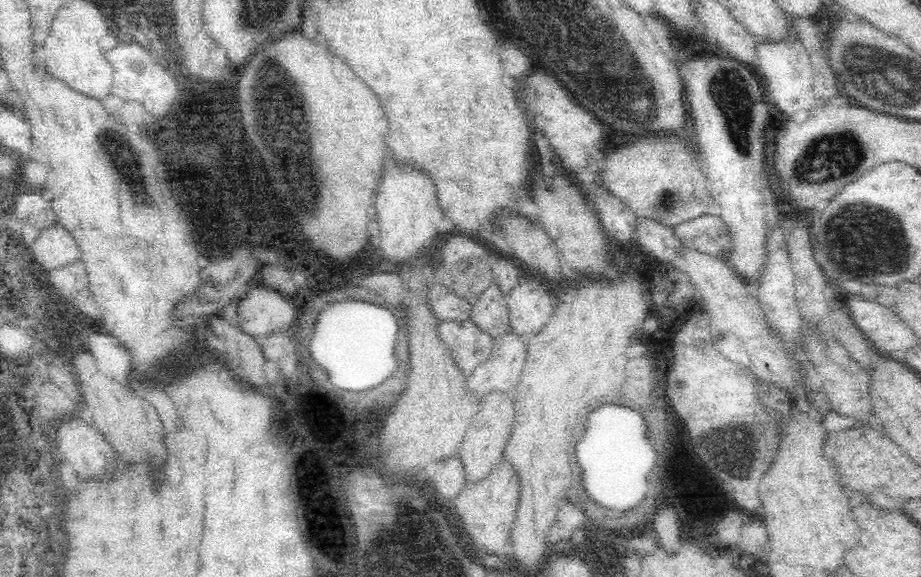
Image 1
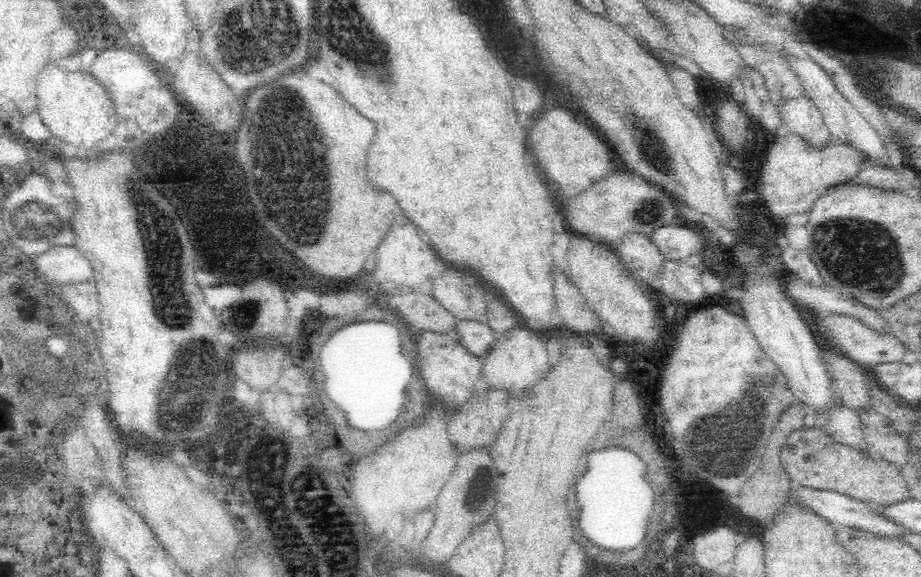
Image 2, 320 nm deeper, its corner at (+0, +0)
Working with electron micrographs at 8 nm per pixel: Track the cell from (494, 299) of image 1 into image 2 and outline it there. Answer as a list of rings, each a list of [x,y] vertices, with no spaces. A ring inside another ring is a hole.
[[[462,318],[458,321],[454,335],[472,354],[482,356],[496,342],[498,333],[487,322]]]

